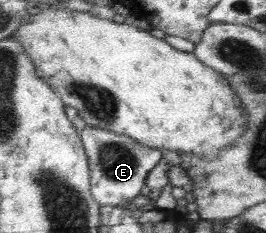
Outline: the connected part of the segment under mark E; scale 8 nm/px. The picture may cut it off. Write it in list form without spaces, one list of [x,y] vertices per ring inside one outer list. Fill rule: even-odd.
[[[88,126],[81,130],[82,140],[90,160],[92,173],[92,196],[102,206],[121,207],[131,204],[131,200],[141,194],[148,183],[148,176],[163,160],[163,151],[141,144],[125,134],[109,129]]]

